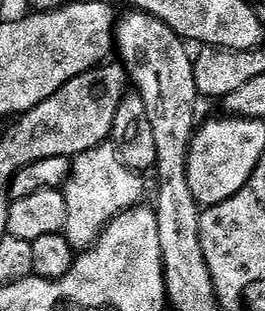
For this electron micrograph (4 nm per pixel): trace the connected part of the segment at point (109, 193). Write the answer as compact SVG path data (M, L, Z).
M111 144L90 148L72 159L72 171L62 187L66 200L66 224L62 233L73 251L88 250L108 227L110 220L114 220L114 216L126 212L131 206L141 205L144 182L140 178L143 177L137 171L122 164Z

